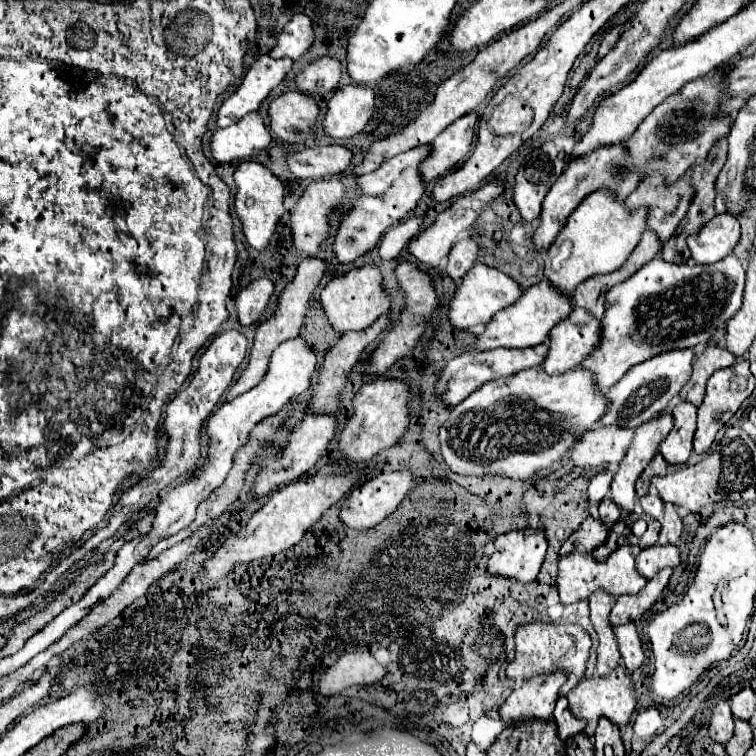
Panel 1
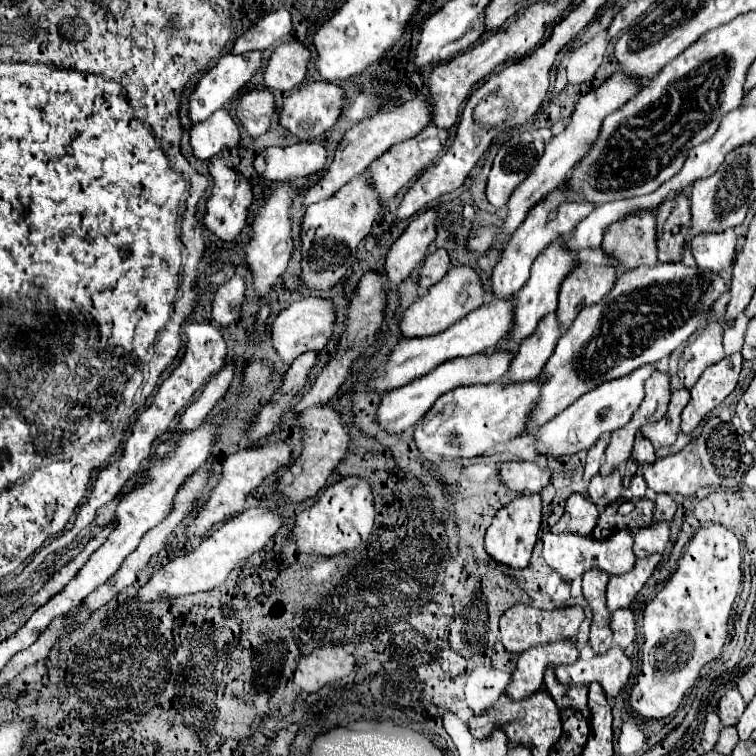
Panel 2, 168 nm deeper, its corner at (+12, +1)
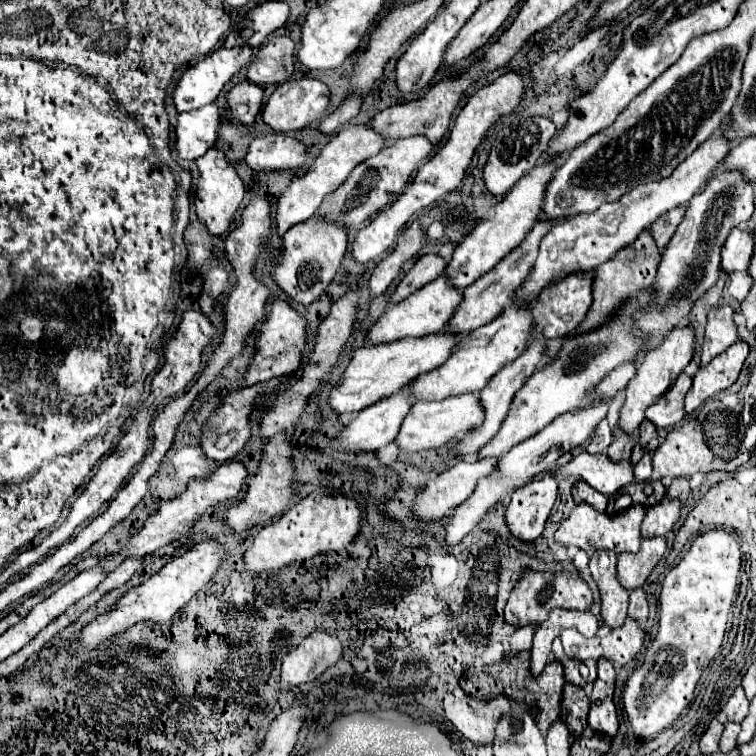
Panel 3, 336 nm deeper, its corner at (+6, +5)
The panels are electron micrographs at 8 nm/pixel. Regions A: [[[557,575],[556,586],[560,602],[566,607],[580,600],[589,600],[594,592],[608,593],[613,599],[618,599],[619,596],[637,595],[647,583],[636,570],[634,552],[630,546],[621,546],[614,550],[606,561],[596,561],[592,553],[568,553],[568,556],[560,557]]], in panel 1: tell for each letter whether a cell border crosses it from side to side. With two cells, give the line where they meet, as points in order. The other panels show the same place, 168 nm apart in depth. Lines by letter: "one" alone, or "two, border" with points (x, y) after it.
A: one

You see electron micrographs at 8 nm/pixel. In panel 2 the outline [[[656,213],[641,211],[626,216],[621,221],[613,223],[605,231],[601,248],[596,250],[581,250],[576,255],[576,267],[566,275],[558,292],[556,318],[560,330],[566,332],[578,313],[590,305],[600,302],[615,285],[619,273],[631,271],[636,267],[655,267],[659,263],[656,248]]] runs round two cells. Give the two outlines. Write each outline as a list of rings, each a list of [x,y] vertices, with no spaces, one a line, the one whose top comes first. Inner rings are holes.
[[[641,211],[613,223],[605,231],[601,249],[613,259],[621,274],[636,267],[655,267],[659,263],[656,224],[655,211]]]
[[[581,250],[576,255],[576,267],[566,275],[558,292],[556,318],[559,320],[560,330],[566,332],[578,313],[590,305],[600,302],[612,290],[620,271],[614,266],[613,259],[609,258],[604,250]]]

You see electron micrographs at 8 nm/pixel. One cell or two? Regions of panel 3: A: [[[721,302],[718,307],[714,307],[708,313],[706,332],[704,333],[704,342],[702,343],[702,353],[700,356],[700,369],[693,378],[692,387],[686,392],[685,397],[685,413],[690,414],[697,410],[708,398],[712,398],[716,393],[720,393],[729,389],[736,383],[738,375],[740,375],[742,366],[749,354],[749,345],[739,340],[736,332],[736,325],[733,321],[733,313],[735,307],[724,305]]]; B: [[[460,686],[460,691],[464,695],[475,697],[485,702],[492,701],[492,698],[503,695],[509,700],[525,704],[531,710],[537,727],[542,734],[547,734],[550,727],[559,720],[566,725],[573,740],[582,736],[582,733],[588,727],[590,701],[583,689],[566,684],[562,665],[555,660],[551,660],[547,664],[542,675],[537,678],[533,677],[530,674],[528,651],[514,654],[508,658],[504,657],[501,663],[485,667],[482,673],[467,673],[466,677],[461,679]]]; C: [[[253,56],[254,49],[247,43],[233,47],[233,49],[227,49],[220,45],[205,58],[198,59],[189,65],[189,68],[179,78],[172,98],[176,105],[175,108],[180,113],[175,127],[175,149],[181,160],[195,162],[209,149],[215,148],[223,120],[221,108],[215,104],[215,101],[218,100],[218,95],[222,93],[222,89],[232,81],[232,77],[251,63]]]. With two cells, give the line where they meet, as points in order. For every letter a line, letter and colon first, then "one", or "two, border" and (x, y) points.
A: two, border (739, 340), (736, 340), (726, 350), (700, 368)
B: two, border (567, 684), (563, 688), (560, 702), (561, 719)
C: two, border (214, 103), (211, 102), (180, 114)

